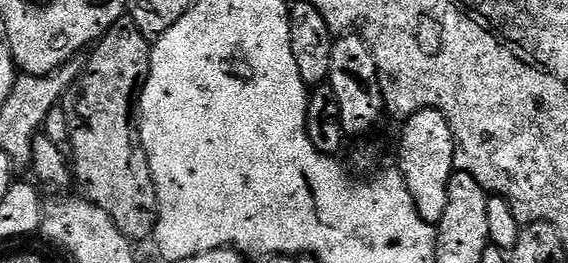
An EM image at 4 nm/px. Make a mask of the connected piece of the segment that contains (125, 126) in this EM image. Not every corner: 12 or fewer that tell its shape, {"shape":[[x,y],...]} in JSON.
{"shape":[[119,22],[73,89],[72,168],[132,242],[158,227],[136,119],[152,40]]}

